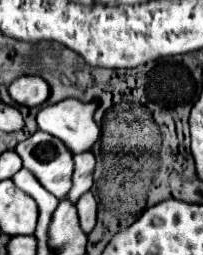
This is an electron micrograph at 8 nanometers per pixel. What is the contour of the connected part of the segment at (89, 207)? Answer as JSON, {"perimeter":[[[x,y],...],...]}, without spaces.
{"perimeter":[[[85,192],[79,200],[77,200],[77,210],[79,210],[79,220],[81,220],[81,228],[85,232],[91,232],[95,228],[97,222],[97,200],[91,192]]]}

